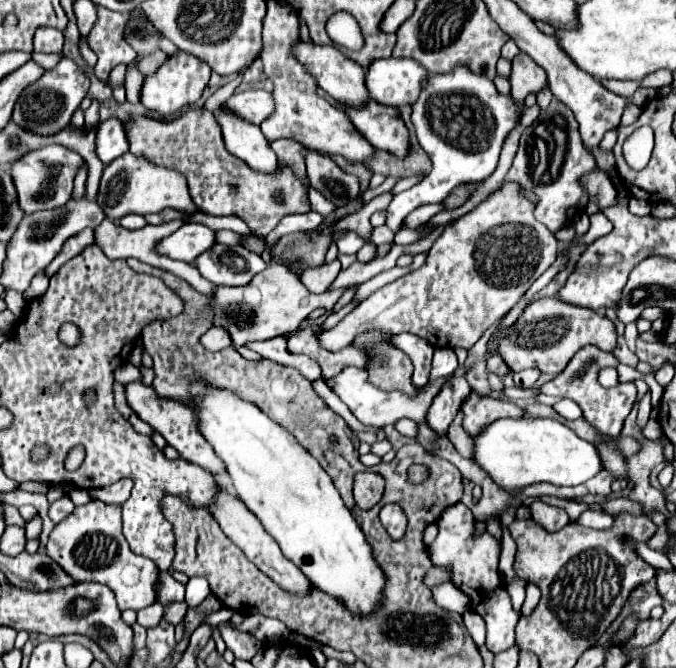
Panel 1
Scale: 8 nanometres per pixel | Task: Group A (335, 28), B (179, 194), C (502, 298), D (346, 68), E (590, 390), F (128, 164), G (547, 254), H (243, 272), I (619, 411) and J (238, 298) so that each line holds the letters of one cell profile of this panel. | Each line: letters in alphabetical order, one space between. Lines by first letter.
A
B F
C G
D
E I
H
J

